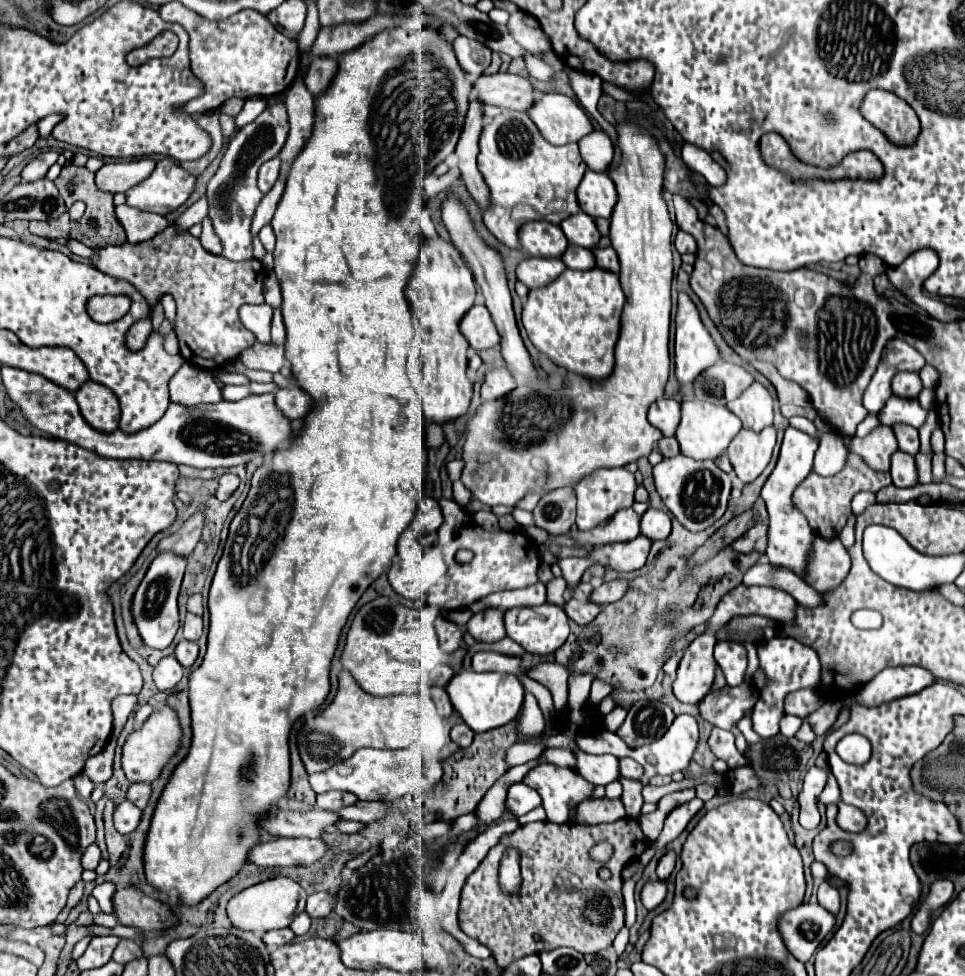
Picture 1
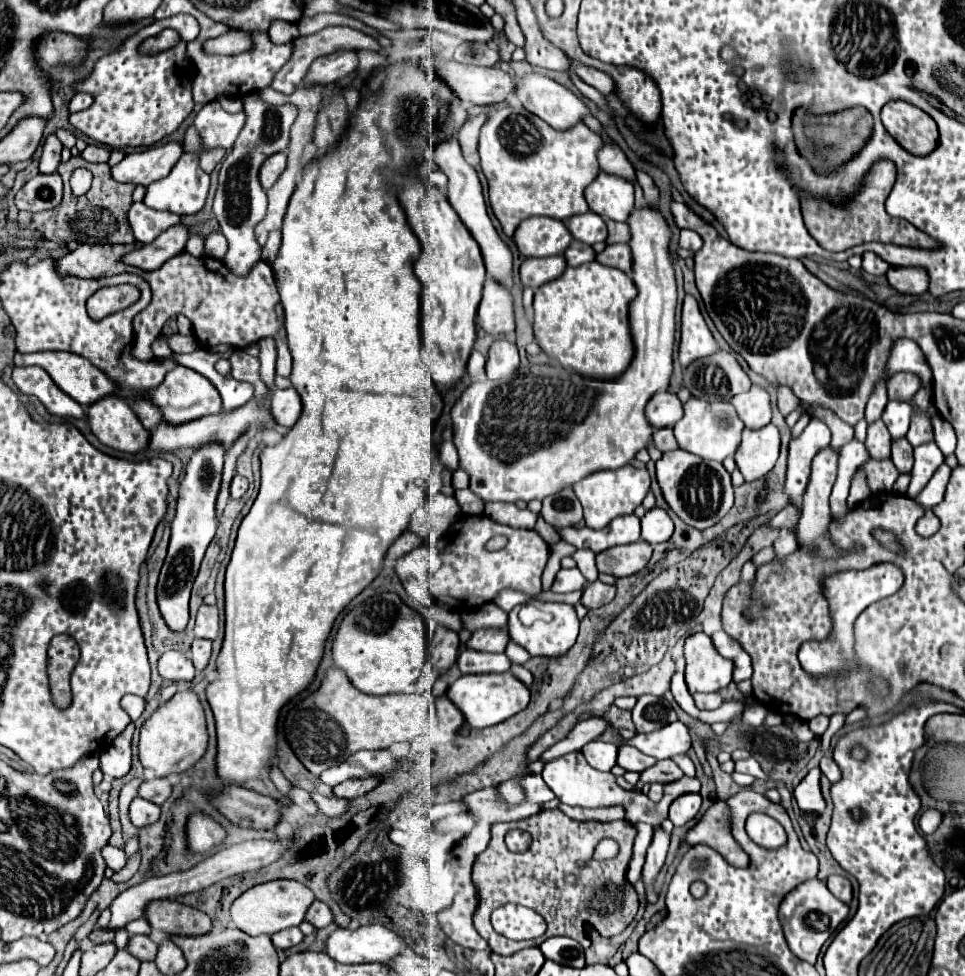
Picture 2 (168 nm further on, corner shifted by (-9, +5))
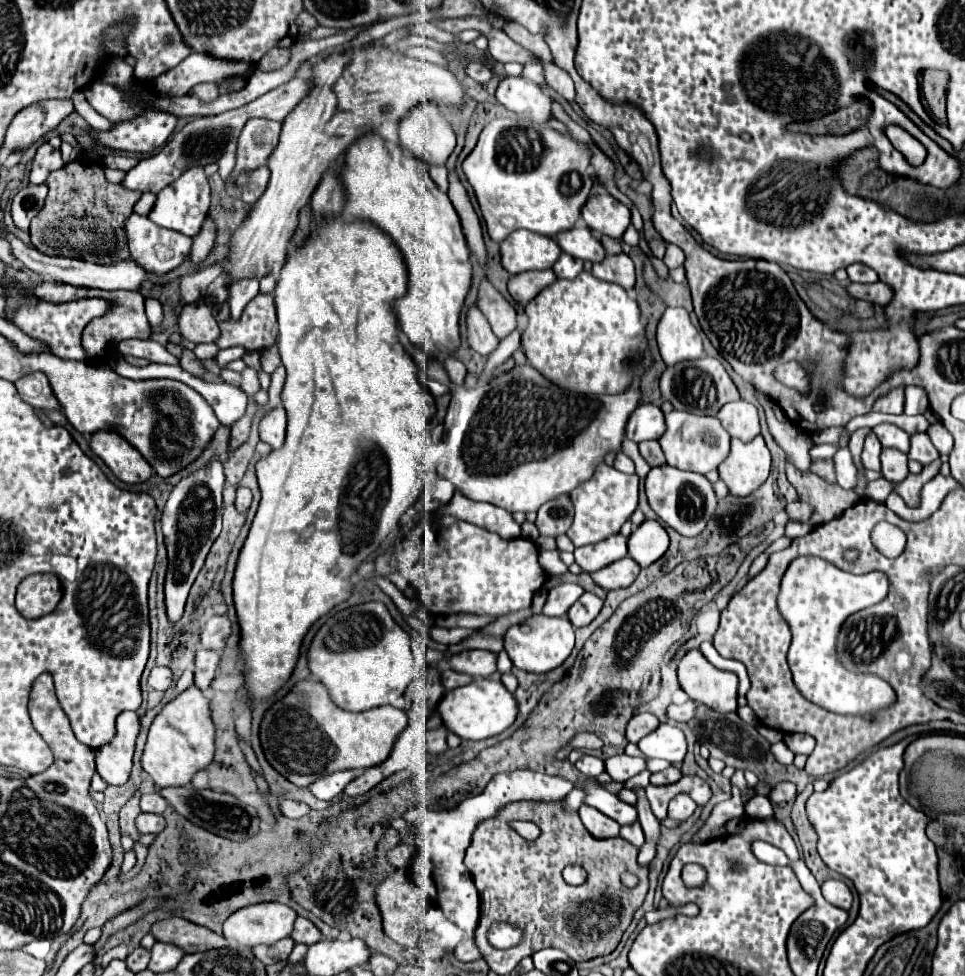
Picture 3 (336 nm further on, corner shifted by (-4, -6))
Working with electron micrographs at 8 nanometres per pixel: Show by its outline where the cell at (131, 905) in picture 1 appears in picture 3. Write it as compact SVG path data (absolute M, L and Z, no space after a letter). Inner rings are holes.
M167 918L153 924L151 934L161 942L171 942L183 948L187 954L205 952L213 948L229 948L229 940L211 932L209 928L197 926L185 918Z

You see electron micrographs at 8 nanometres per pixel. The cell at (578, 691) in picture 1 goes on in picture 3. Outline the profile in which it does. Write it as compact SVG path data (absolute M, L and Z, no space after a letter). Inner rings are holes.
M583 756L581 760L575 762L575 768L585 774L587 778L595 778L599 776L601 772L605 772L605 766L603 766L603 760L595 758L595 756Z

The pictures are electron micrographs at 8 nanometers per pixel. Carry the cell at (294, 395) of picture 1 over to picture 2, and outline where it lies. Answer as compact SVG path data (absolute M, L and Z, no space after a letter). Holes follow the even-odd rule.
M294 387L288 389L276 389L272 393L272 415L276 417L276 423L292 427L302 413L302 399Z

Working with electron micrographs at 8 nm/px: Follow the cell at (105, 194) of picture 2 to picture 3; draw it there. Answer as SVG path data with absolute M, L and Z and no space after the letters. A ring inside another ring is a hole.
M65 164L47 178L49 194L43 210L31 220L31 244L47 256L81 258L97 264L117 264L129 258L125 220L131 216L141 192L105 180L101 164Z

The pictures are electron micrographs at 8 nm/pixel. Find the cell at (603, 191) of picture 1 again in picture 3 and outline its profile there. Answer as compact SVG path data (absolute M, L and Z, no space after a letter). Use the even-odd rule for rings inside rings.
M601 192L589 198L581 210L581 216L593 232L599 232L611 238L621 238L627 226L631 224L629 208L623 206L607 192Z

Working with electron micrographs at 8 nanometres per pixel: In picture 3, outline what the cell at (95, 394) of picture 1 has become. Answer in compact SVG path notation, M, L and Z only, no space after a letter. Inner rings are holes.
M101 430L91 436L91 450L111 468L111 472L125 484L141 484L151 478L149 462L137 450L121 440L119 434Z

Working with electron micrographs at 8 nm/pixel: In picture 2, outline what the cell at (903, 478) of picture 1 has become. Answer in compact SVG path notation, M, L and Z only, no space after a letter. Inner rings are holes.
M898 439L892 443L892 461L900 473L910 473L914 465L912 445L906 439Z

